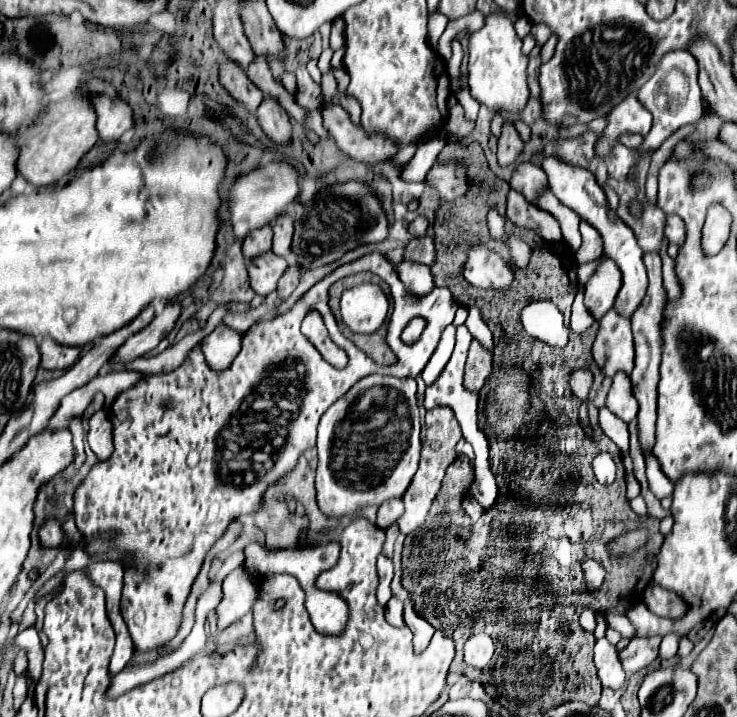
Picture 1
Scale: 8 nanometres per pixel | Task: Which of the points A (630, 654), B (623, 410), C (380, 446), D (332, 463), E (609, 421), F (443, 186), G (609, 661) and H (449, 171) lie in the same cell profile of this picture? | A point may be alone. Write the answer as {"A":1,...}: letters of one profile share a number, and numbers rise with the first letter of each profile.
{"A":1,"B":2,"C":3,"D":3,"E":4,"F":5,"G":6,"H":5}

